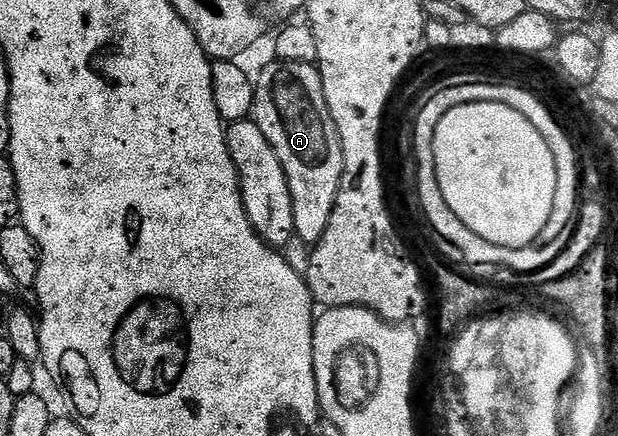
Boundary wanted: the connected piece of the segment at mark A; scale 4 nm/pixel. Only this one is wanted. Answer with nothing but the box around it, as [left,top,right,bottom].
[251,60,343,243]

